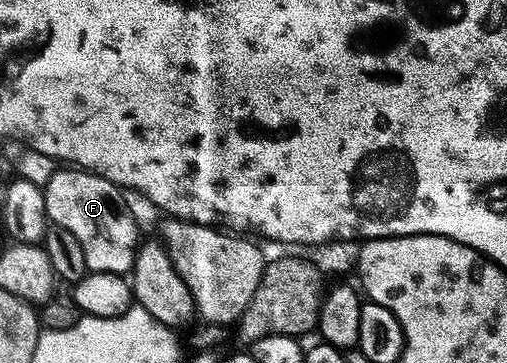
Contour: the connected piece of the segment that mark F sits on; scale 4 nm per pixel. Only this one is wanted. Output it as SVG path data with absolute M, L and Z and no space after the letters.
M59 167L53 179L42 186L42 190L48 222L52 226L65 227L65 231L70 231L77 243L81 243L81 251L85 251L85 263L90 272L130 274L141 236L135 226L134 215L123 202L124 194L118 185L85 169Z

